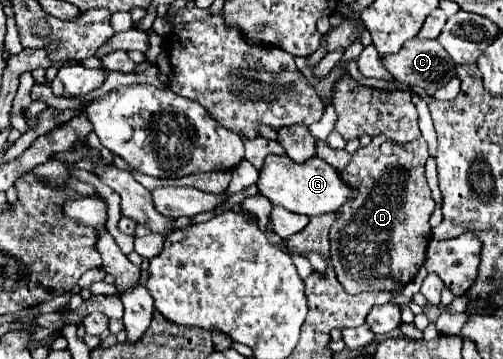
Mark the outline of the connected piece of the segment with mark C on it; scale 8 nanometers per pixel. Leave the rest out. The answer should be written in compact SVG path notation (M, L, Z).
M413 37L411 41L407 41L407 45L403 45L403 49L395 55L385 55L383 59L385 69L403 85L409 87L421 87L425 93L433 93L437 89L441 89L443 85L447 85L453 77L455 77L455 63L451 61L451 57L447 55L447 51L435 41L435 39L427 39L421 41L417 37Z

